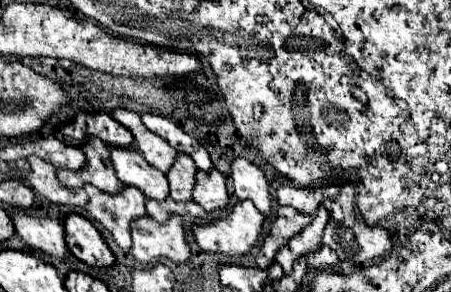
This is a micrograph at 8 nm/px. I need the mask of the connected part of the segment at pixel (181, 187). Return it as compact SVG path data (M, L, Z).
M178 153L172 169L166 173L168 185L170 185L170 197L174 201L188 201L192 199L192 189L194 189L194 177L196 177L196 163L192 161L190 155Z

